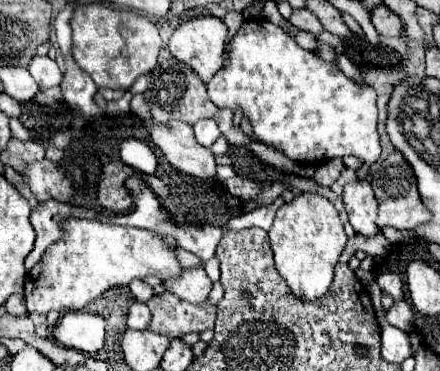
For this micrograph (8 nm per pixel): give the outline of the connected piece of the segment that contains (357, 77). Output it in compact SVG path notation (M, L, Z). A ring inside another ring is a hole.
M337 55L337 67L347 75L347 77L351 77L353 81L357 81L357 83L365 83L363 81L363 77L361 77L361 71L347 59L347 55Z

